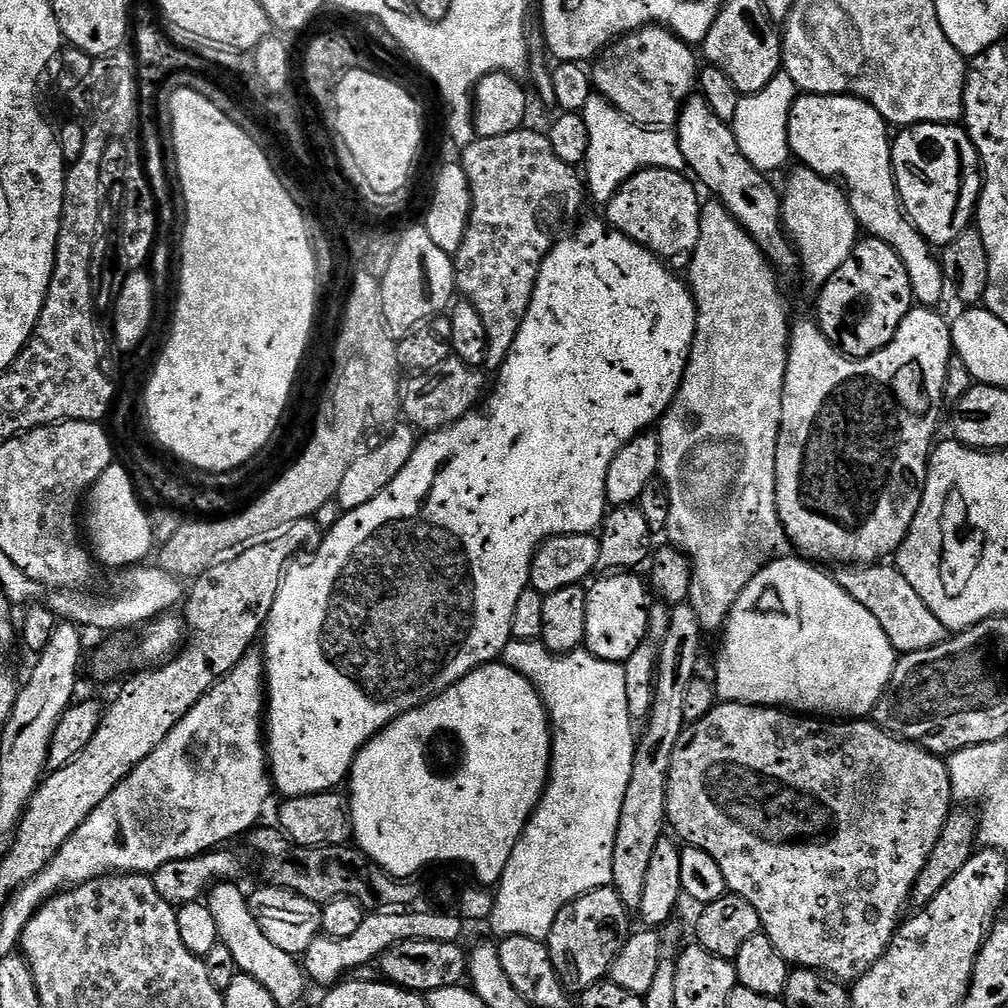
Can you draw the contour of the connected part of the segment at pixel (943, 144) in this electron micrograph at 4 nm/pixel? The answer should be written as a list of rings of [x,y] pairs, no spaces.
[[[955,123],[914,124],[901,127],[897,132],[900,133],[898,133],[897,136],[895,133],[894,139],[892,140],[892,173],[896,176],[896,190],[900,194],[900,203],[903,211],[933,249],[943,250],[957,240],[963,232],[969,231],[970,225],[973,223],[976,215],[976,203],[980,201],[980,190],[982,187],[982,165],[980,162],[980,156],[976,153],[974,142],[968,137],[967,131],[965,131],[963,127],[957,126]]]

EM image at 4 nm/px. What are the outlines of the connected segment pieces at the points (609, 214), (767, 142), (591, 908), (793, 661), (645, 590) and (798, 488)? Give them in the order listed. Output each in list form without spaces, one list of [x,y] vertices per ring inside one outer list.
[[[647,168],[636,175],[632,175],[626,183],[608,201],[604,214],[609,225],[615,230],[629,236],[637,244],[643,244],[651,252],[665,254],[664,252],[695,251],[700,244],[700,220],[702,198],[699,198],[697,185],[685,174],[665,168]]]
[[[781,70],[761,92],[741,96],[738,102],[738,110],[730,122],[732,133],[734,138],[738,138],[738,150],[746,154],[746,162],[750,162],[750,166],[759,172],[773,174],[790,160],[788,119],[797,95],[796,83],[788,77],[787,72]]]
[[[609,886],[590,890],[585,896],[579,896],[578,899],[572,900],[561,910],[558,918],[554,918],[554,926],[546,943],[549,952],[552,953],[552,961],[558,970],[560,980],[569,993],[583,994],[587,988],[600,983],[611,973],[614,958],[618,958],[618,954],[624,949],[624,944],[630,935],[628,916],[630,916],[630,910],[626,906],[626,902],[622,902],[622,898],[615,888]]]
[[[784,556],[779,558],[773,558],[768,561],[768,564],[762,570],[758,570],[758,574],[754,574],[754,578],[746,586],[746,590],[742,590],[742,594],[738,594],[738,602],[734,602],[734,606],[728,611],[728,620],[723,626],[722,635],[724,637],[720,640],[720,653],[716,656],[716,676],[714,675],[714,683],[716,685],[716,694],[721,701],[731,702],[734,704],[759,704],[766,708],[779,708],[783,706],[785,709],[791,710],[796,714],[815,714],[820,718],[864,718],[869,715],[875,709],[877,702],[882,698],[882,694],[886,690],[886,686],[890,682],[892,677],[892,671],[896,665],[898,659],[898,653],[895,648],[892,647],[890,638],[882,630],[882,626],[878,622],[878,618],[874,618],[874,614],[870,614],[870,610],[866,606],[862,606],[855,600],[855,598],[849,594],[847,587],[843,583],[835,584],[830,577],[824,572],[819,572],[815,563],[809,562],[807,559],[796,556]]]
[[[616,570],[604,574],[601,580],[593,579],[587,589],[585,636],[583,643],[591,655],[601,660],[623,662],[638,650],[650,636],[648,622],[650,603],[648,604],[649,585],[635,571]]]
[[[913,306],[902,318],[900,328],[894,338],[880,352],[873,356],[853,358],[844,355],[835,344],[830,343],[824,331],[815,319],[800,320],[791,325],[788,337],[788,365],[784,379],[784,397],[782,398],[782,422],[778,438],[778,454],[776,455],[776,501],[778,514],[784,523],[784,535],[793,540],[799,551],[813,561],[820,560],[856,560],[852,562],[880,562],[891,557],[906,538],[910,526],[914,522],[914,514],[918,514],[922,485],[928,477],[930,457],[934,451],[936,423],[940,420],[940,407],[946,404],[944,387],[946,386],[946,370],[952,361],[952,330],[949,321],[928,306]]]

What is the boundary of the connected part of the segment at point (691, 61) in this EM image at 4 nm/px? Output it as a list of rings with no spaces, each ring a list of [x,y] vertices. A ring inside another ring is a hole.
[[[667,27],[637,28],[635,32],[619,37],[600,53],[590,68],[592,83],[599,95],[606,97],[635,124],[672,130],[680,119],[685,100],[693,95],[698,84],[698,63],[692,52],[695,51]]]

